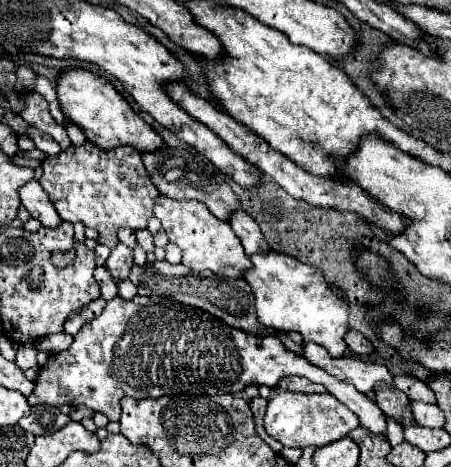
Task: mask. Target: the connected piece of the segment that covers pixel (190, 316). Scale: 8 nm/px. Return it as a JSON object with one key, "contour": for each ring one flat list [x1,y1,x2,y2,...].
{"contour":[[141,295,131,301,123,297,107,301,103,313,81,327,69,349,49,355,33,381,35,389,27,401,29,405,55,407,85,405,107,415,109,421,119,421,119,401,123,397,239,393,253,383,275,387,287,375,301,375,325,385,335,399,359,417,361,427,385,435,385,415,367,395,311,365,301,355,287,351,277,337,245,335,245,331,237,331,201,309]]}

